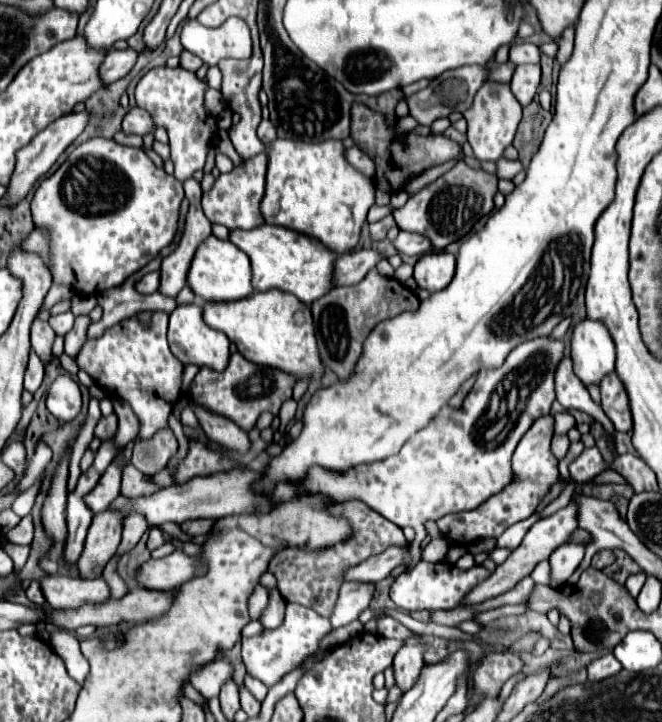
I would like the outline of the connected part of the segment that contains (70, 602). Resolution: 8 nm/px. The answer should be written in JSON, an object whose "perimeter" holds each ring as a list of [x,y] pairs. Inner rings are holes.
{"perimeter":[[[67,576],[41,578],[45,600],[53,608],[81,608],[85,604],[103,604],[109,598],[109,588],[103,578],[81,580]]]}

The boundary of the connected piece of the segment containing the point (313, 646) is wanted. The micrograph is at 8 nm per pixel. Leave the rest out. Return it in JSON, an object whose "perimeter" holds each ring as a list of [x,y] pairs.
{"perimeter":[[[289,602],[285,608],[285,620],[279,628],[263,630],[259,636],[253,636],[253,638],[243,638],[243,662],[247,666],[247,672],[271,688],[273,684],[281,680],[283,674],[295,670],[297,664],[305,660],[305,656],[315,654],[321,638],[329,630],[331,628],[329,628],[327,618],[319,616],[311,608]]]}

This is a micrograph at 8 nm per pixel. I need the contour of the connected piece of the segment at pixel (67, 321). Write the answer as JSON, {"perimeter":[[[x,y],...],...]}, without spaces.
{"perimeter":[[[65,312],[65,314],[51,316],[49,324],[51,324],[51,328],[55,330],[57,336],[65,336],[73,328],[73,320],[75,320],[75,316],[71,312]]]}

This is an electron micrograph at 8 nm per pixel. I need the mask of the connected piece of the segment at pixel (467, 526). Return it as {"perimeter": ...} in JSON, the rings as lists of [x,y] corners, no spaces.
{"perimeter":[[[543,416],[535,420],[529,432],[525,432],[521,442],[517,444],[517,450],[513,454],[511,484],[507,484],[501,492],[493,494],[489,500],[485,500],[485,504],[481,504],[475,510],[461,514],[447,514],[439,518],[437,526],[441,534],[453,544],[473,544],[485,538],[499,538],[509,526],[529,518],[537,510],[545,494],[551,490],[551,486],[559,480],[557,458],[551,452],[551,438],[553,438],[553,416]]]}

